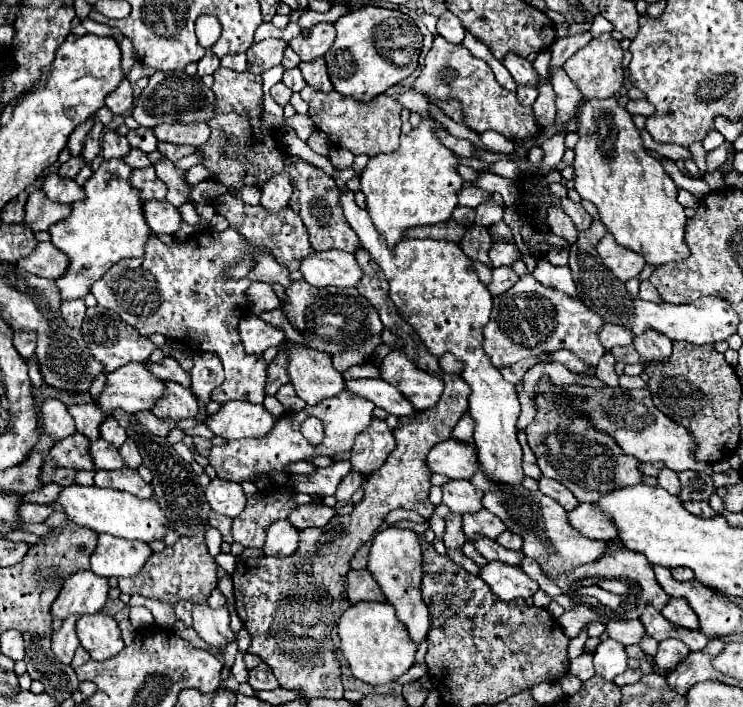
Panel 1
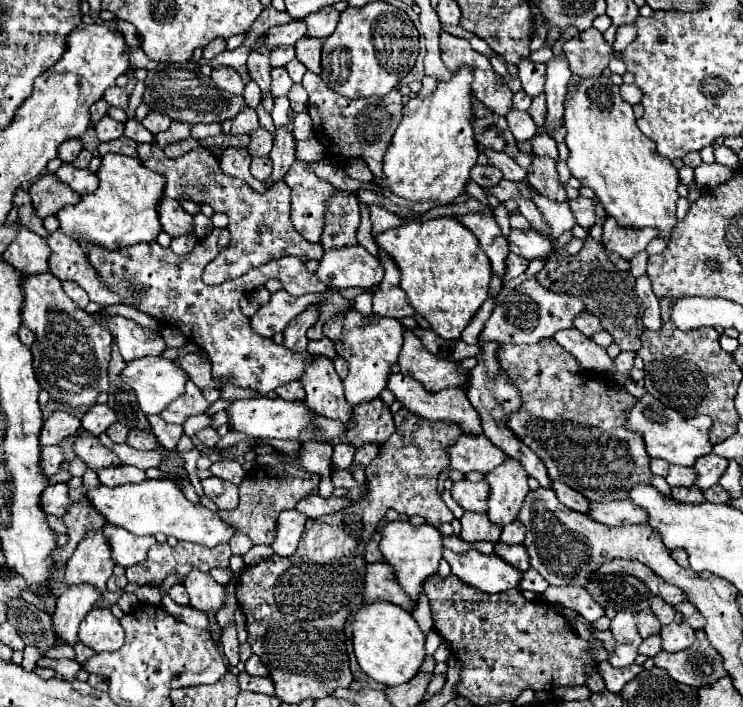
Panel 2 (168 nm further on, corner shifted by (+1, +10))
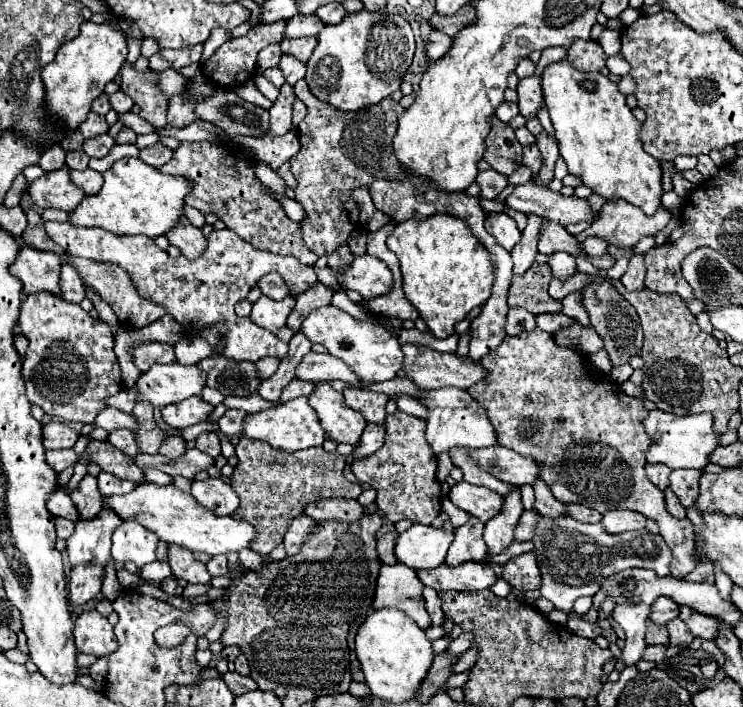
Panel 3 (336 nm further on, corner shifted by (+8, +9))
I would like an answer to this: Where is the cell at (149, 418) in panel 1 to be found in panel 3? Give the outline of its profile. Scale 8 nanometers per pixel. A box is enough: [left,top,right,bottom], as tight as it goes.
[160,435,186,459]

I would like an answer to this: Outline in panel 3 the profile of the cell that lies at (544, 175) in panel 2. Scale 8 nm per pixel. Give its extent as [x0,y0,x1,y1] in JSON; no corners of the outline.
[522,143,542,179]

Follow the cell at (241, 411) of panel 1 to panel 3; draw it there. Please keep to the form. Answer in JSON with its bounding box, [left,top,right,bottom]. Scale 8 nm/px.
[244,397,326,451]

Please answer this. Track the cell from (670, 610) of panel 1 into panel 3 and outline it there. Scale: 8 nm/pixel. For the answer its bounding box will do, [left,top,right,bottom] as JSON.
[680,607,718,639]

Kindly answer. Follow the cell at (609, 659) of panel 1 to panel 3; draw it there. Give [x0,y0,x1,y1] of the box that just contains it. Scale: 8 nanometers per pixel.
[612,603,650,665]

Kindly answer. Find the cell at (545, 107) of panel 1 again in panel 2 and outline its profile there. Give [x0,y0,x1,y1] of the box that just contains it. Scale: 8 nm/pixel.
[529,94,547,128]

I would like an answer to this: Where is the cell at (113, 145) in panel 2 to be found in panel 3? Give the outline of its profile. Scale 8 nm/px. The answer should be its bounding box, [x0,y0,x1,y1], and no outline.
[82,135,116,159]

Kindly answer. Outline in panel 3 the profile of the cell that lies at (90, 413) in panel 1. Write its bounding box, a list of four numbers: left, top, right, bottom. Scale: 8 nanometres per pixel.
[92,407,136,433]

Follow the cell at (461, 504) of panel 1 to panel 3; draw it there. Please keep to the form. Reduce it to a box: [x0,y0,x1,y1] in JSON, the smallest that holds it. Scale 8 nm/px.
[448,481,502,523]

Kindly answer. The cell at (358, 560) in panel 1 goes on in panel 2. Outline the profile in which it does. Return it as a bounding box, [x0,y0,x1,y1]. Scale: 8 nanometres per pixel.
[365,532,383,562]

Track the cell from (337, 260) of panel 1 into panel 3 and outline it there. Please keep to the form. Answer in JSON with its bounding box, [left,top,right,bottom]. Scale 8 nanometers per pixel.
[336,255,392,299]

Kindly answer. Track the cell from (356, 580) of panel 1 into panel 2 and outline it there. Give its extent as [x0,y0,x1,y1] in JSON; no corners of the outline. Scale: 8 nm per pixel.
[365,562,413,612]

